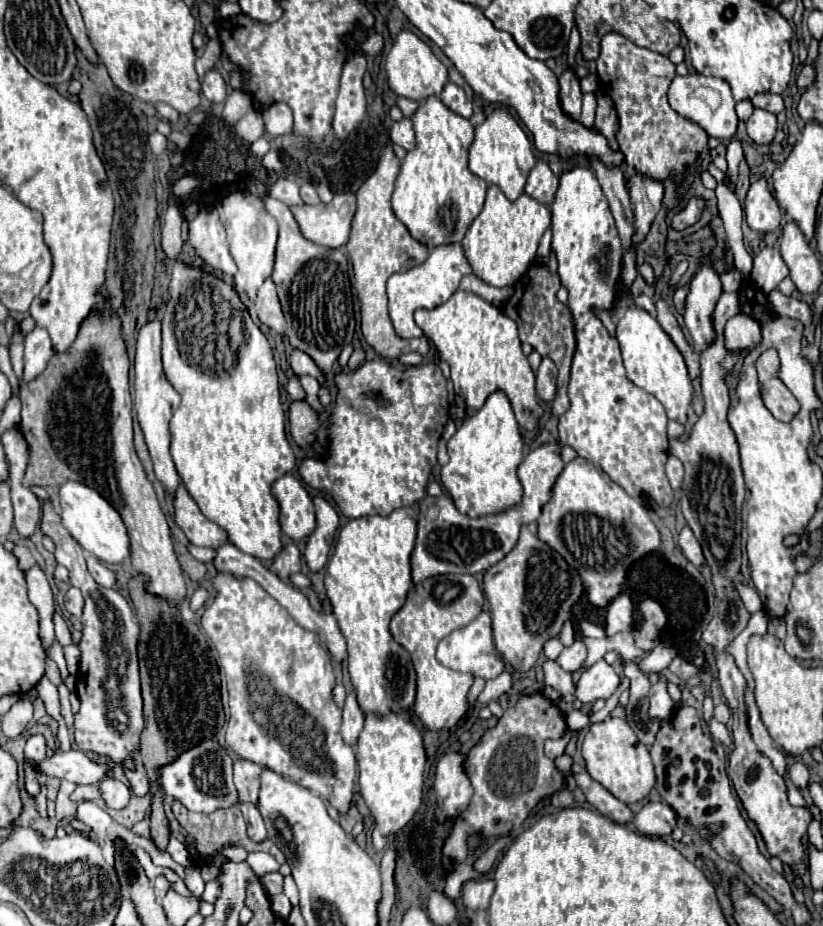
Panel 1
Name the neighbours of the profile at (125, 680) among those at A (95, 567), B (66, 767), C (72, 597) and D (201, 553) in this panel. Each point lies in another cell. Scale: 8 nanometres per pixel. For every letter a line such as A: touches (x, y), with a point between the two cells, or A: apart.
A: touches (94, 578)
B: touches (82, 750)
C: touches (82, 597)
D: apart

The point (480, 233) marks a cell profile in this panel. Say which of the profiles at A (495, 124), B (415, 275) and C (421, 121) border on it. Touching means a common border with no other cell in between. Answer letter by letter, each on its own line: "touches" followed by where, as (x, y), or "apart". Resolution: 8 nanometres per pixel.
A: touches (504, 193)
B: touches (466, 257)
C: touches (478, 213)

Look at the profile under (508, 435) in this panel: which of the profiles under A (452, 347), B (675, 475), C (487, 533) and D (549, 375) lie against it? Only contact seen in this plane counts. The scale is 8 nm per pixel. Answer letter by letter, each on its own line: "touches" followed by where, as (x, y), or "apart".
A: touches (508, 402)
B: apart
C: touches (495, 512)
D: apart

